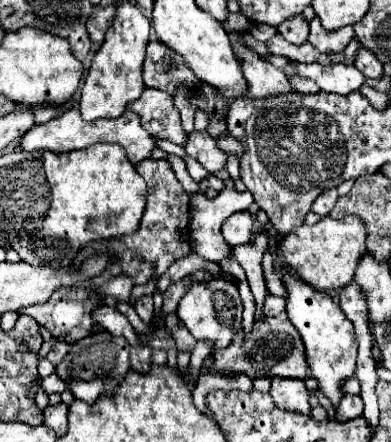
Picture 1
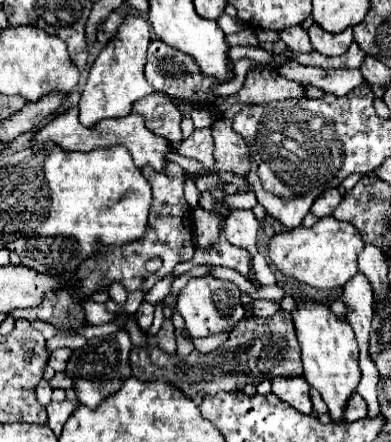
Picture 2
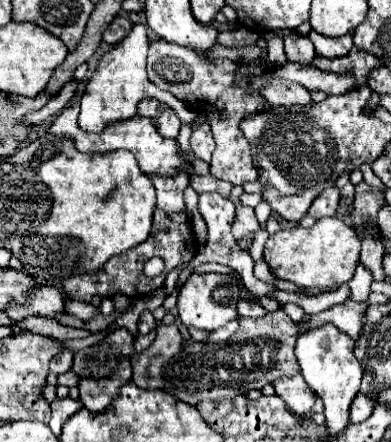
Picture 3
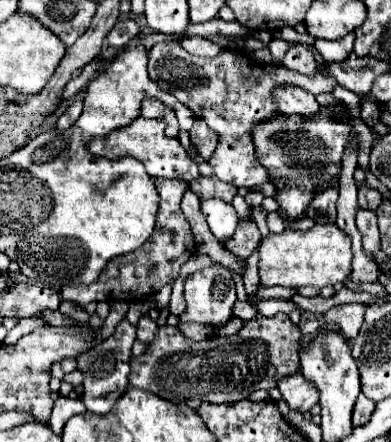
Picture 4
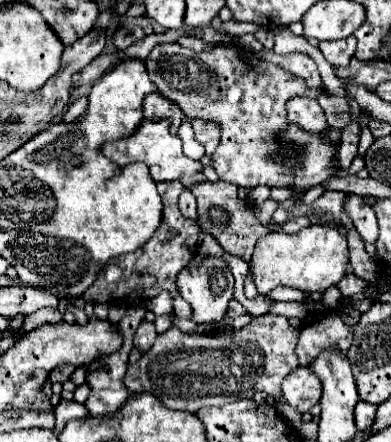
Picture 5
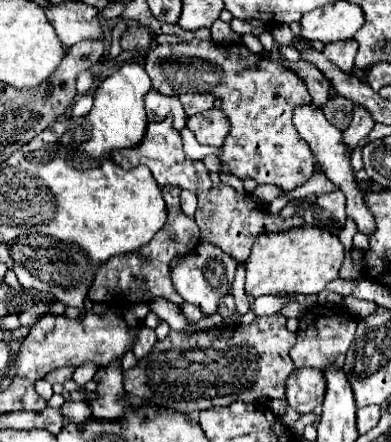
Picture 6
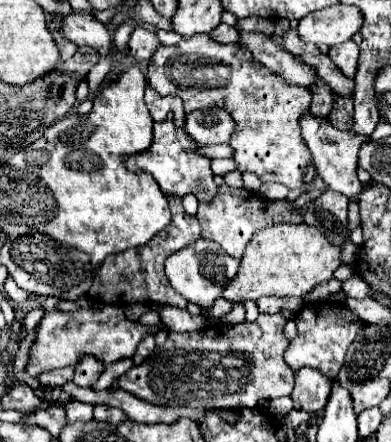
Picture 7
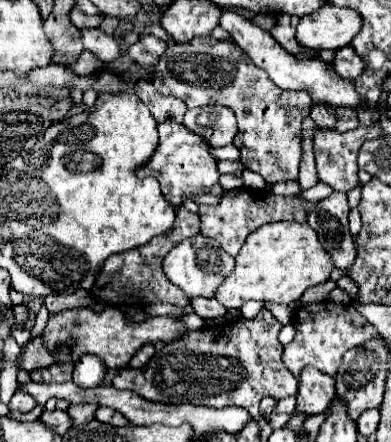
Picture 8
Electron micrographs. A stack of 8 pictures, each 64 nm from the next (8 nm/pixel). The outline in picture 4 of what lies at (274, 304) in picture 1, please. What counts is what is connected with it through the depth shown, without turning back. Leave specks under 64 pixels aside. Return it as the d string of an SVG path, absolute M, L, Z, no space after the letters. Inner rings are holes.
M236 302L236 308L234 308L234 316L238 316L238 318L242 318L242 320L248 320L248 318L254 318L258 314L258 310L252 306L252 304L248 304L248 302Z

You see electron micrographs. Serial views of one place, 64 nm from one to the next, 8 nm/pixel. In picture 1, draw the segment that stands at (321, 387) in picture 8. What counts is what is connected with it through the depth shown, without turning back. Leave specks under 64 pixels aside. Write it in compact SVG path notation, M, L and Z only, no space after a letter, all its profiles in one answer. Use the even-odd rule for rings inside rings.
M274 376L270 386L270 396L278 408L298 414L310 414L308 390L304 380L284 380L280 376Z

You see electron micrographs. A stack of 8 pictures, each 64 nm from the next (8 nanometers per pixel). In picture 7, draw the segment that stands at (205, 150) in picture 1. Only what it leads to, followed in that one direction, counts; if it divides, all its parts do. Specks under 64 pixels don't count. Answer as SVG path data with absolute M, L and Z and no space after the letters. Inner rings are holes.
M212 106L208 110L190 112L186 116L184 130L200 146L226 144L230 140L230 134L234 132L234 120L228 116L228 112L224 108Z

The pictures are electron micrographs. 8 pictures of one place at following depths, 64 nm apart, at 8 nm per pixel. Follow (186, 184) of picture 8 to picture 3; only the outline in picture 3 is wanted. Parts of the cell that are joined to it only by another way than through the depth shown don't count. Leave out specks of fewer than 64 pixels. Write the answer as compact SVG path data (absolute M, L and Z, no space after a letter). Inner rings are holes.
M79 103L72 104L68 108L62 110L62 114L52 122L48 134L54 136L66 136L70 140L74 140L74 146L80 152L110 152L110 150L130 150L136 156L136 162L140 166L142 172L146 174L156 174L156 176L174 176L178 170L186 170L190 174L190 168L184 164L184 156L180 154L178 146L174 140L162 138L156 132L156 126L144 118L144 116L132 116L128 120L120 120L120 122L112 122L108 124L100 134L92 134L92 132L84 132L78 126L78 116L80 113Z

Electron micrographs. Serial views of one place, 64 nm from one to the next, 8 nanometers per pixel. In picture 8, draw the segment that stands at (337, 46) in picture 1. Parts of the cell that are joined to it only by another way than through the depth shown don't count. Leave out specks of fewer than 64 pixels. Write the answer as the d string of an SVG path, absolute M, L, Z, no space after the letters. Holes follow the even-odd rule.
M344 46L338 48L334 52L334 62L332 66L336 68L336 72L346 78L346 80L354 80L356 76L360 76L360 72L364 70L364 62L360 60L360 56L356 54L356 50L352 46Z

